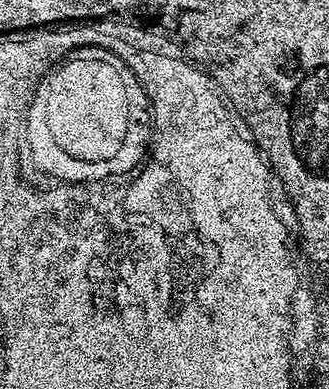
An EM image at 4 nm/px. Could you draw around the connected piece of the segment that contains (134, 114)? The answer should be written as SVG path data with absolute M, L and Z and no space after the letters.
M78 47L68 52L68 58L57 63L40 81L34 97L31 98L28 115L24 127L25 145L34 163L52 180L67 183L102 182L107 177L123 175L129 171L134 172L143 161L147 141L147 110L146 102L149 100L143 84L140 82L134 68L127 67L116 54L104 47Z

